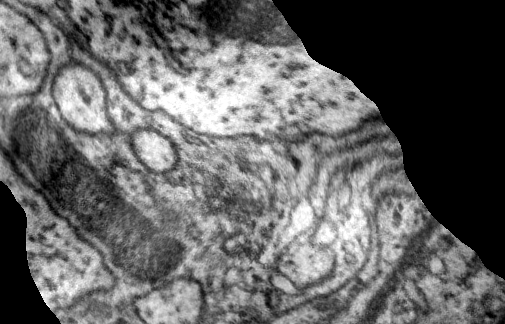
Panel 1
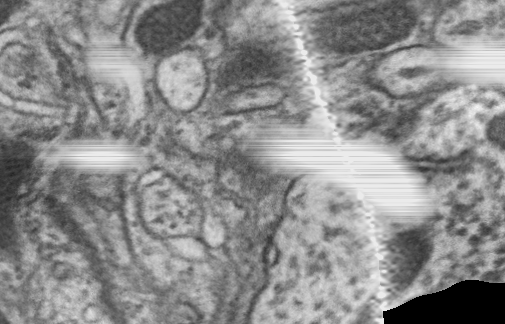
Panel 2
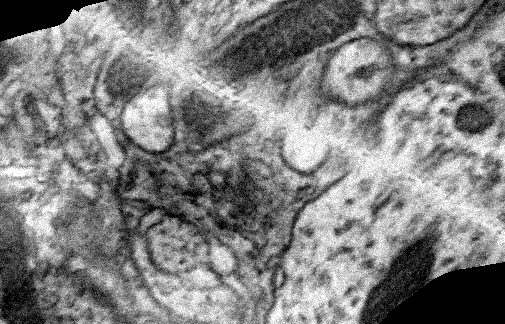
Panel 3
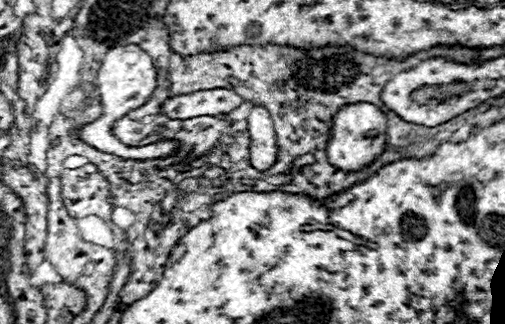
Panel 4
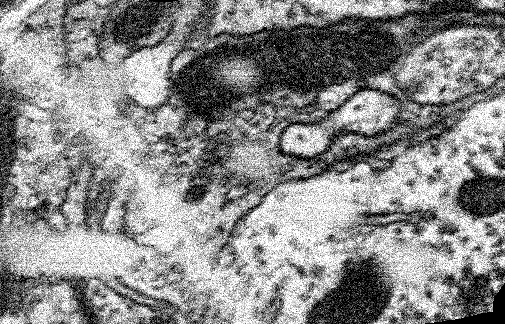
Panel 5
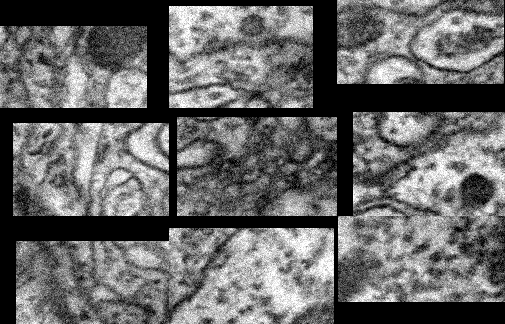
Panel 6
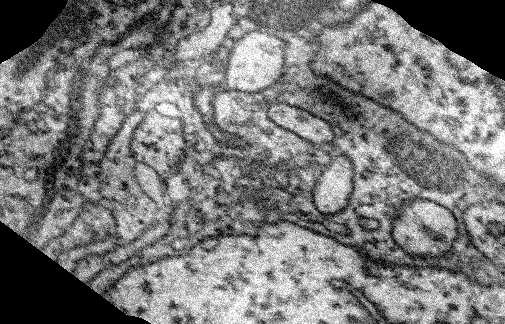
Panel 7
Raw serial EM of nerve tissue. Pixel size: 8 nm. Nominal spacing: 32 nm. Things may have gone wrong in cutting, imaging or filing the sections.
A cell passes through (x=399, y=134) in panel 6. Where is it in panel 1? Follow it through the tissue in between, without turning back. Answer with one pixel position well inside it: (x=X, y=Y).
(x=81, y=97)

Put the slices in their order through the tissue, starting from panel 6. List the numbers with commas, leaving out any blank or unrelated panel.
6, 4, 7, 2, 3, 1, 5

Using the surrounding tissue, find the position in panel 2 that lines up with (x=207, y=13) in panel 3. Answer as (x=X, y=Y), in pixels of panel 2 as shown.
(x=268, y=3)

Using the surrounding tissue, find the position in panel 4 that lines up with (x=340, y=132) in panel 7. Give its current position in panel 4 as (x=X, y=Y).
(x=240, y=90)

